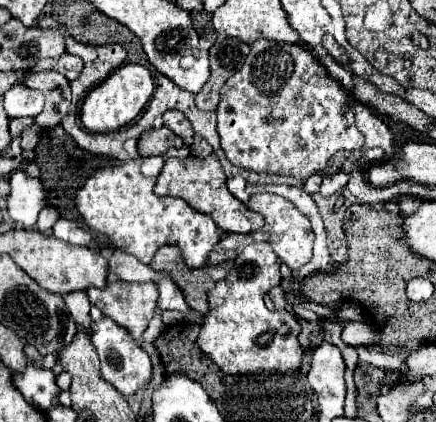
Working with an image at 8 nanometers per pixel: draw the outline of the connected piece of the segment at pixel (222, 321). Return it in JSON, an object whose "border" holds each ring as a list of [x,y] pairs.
{"border":[[[266,242],[250,244],[234,260],[230,274],[210,292],[210,310],[200,324],[198,346],[226,374],[254,374],[298,370],[304,350],[298,344],[300,324],[288,310],[268,310],[264,296],[282,282],[280,258]]]}

